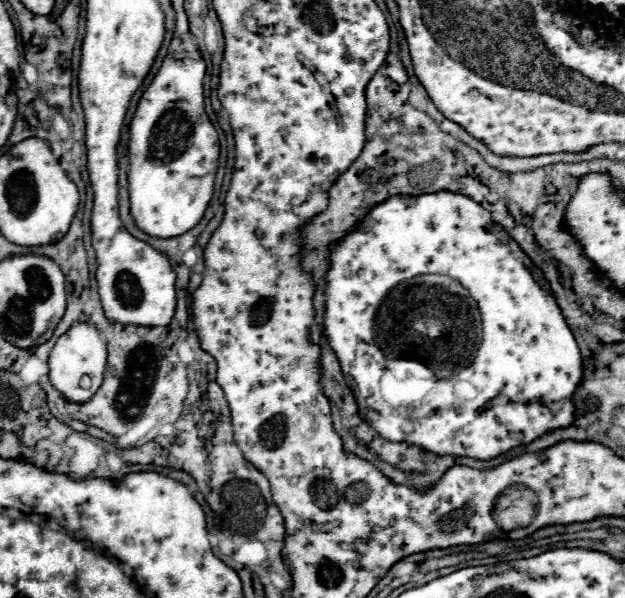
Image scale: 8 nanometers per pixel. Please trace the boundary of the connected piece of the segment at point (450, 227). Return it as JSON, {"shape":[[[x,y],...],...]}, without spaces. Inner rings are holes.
{"shape":[[[434,192],[418,198],[394,196],[392,200],[386,200],[384,204],[378,204],[374,210],[370,210],[358,230],[346,236],[344,242],[334,244],[332,264],[326,276],[326,336],[340,358],[348,386],[356,392],[360,414],[380,436],[394,442],[406,440],[420,444],[420,448],[434,454],[490,460],[514,446],[532,442],[536,436],[542,436],[552,428],[566,428],[572,424],[572,392],[576,390],[576,384],[582,376],[582,356],[554,296],[540,288],[528,264],[528,256],[524,256],[512,238],[508,238],[504,228],[494,224],[492,232],[492,218],[488,210],[484,210],[472,198],[452,192]],[[420,274],[446,274],[458,280],[470,292],[482,314],[482,344],[474,362],[460,374],[446,380],[452,386],[450,396],[442,396],[442,400],[438,396],[430,396],[434,402],[409,408],[433,393],[437,384],[414,385],[412,379],[399,378],[396,380],[399,382],[398,408],[392,408],[380,394],[380,378],[386,358],[382,349],[376,346],[376,324],[382,320],[380,310],[390,304],[390,294],[396,284]],[[456,386],[472,388],[474,394],[470,390],[470,396],[462,396]]]}

